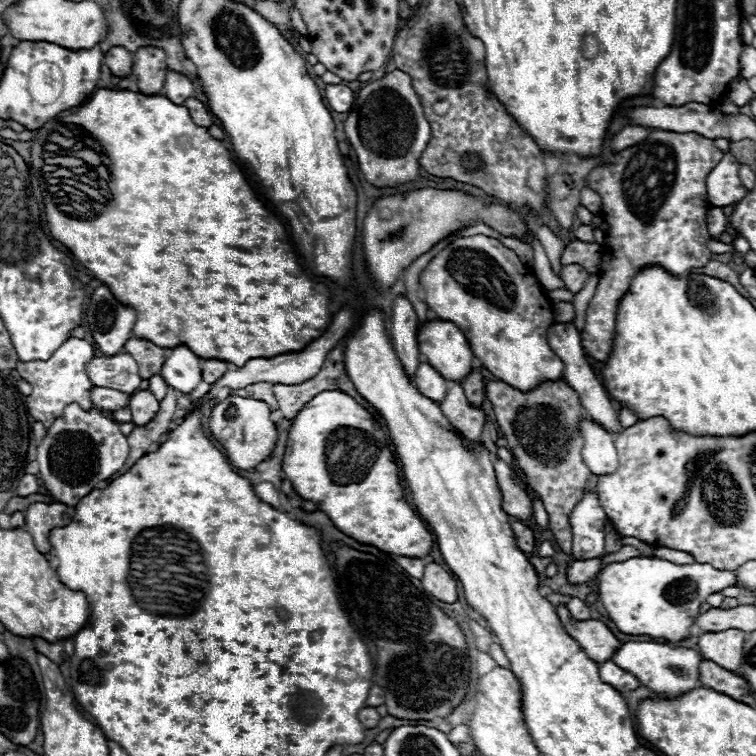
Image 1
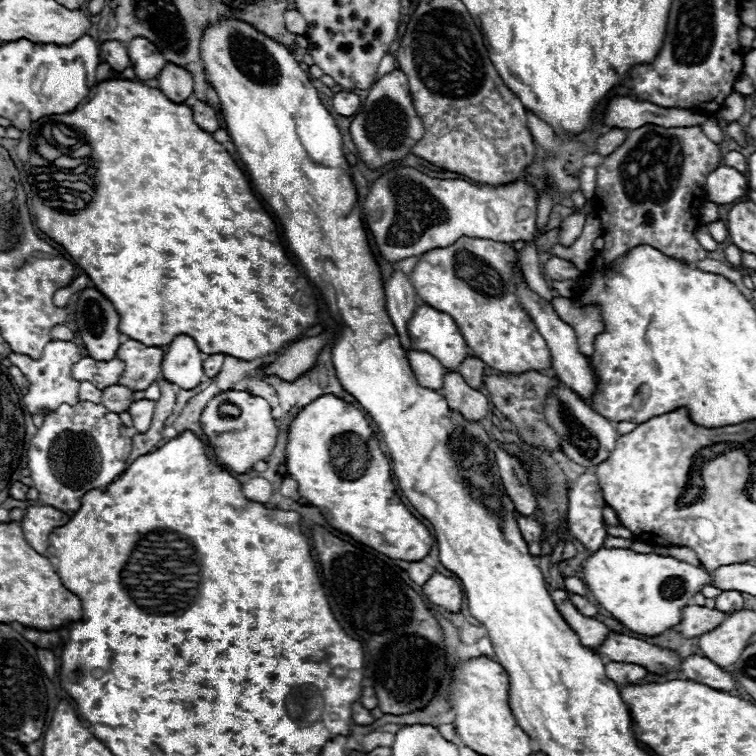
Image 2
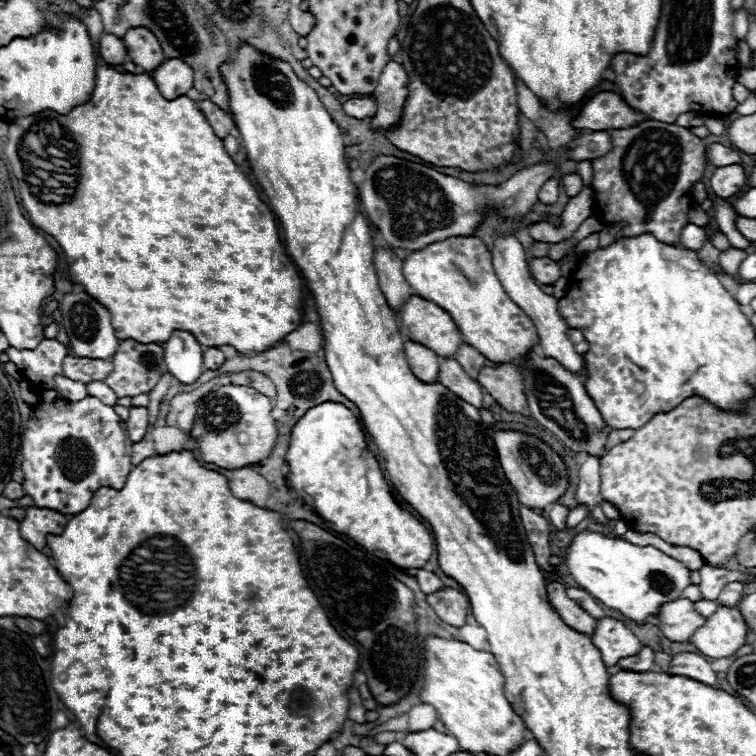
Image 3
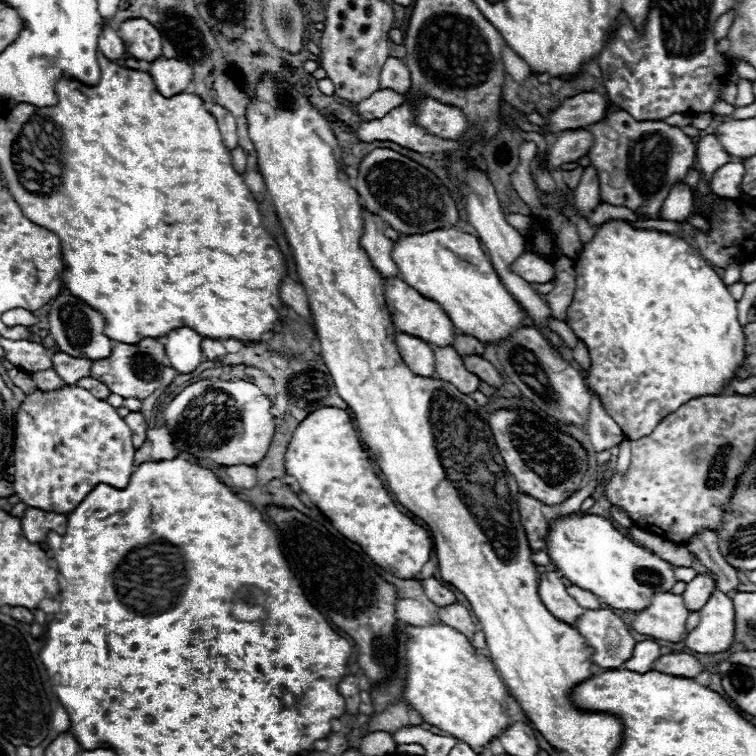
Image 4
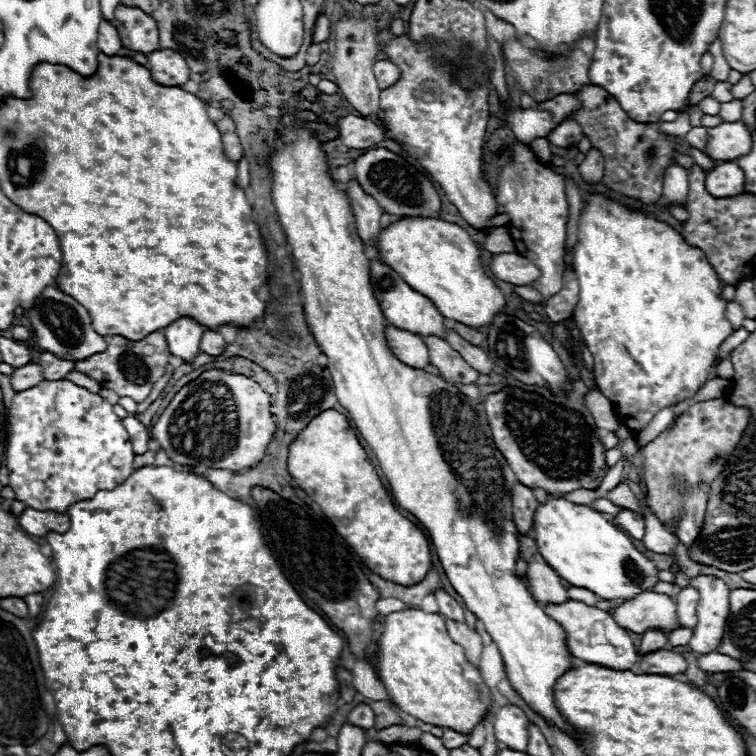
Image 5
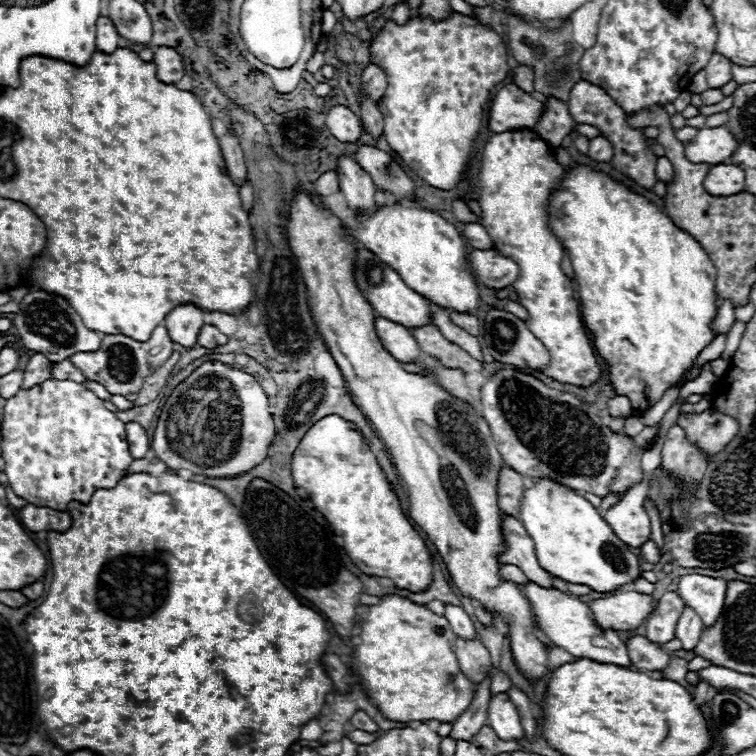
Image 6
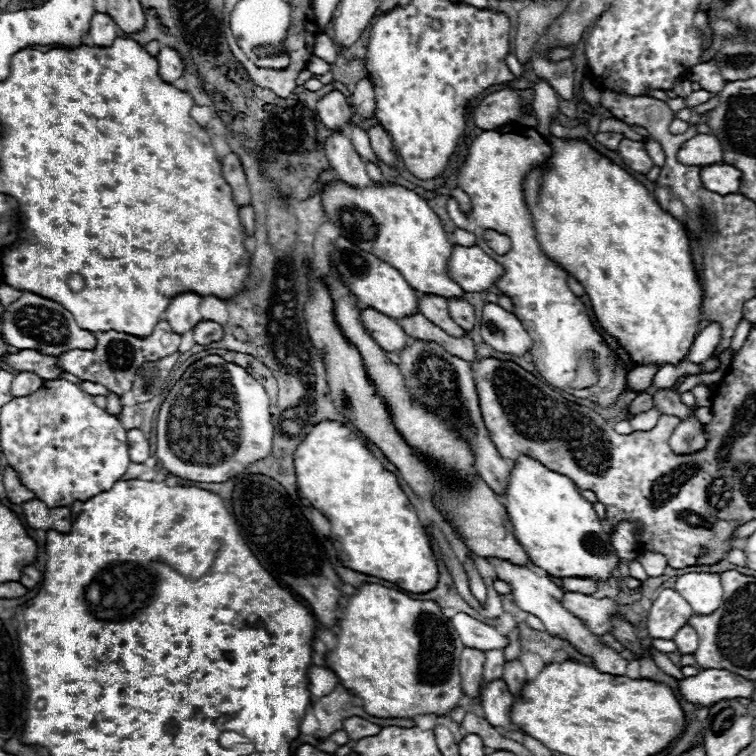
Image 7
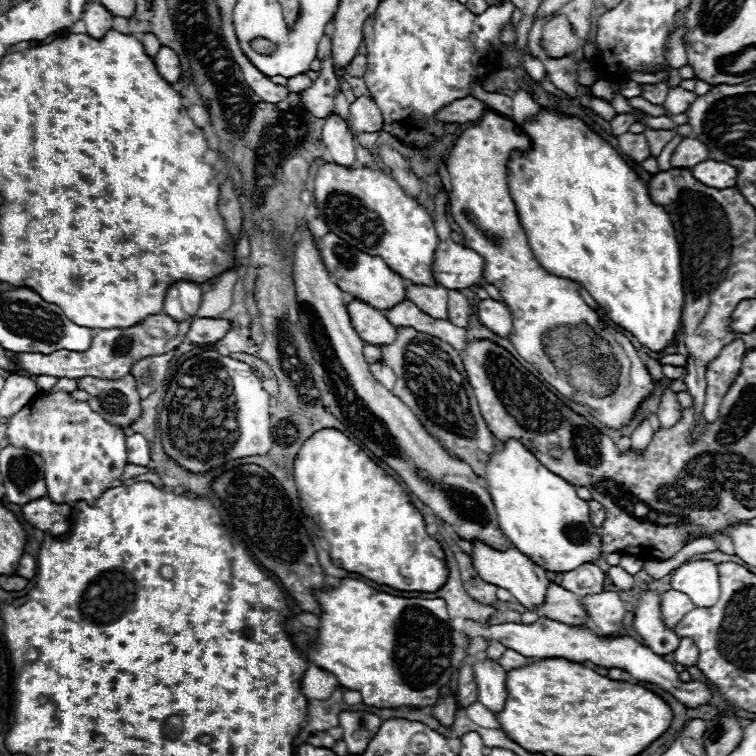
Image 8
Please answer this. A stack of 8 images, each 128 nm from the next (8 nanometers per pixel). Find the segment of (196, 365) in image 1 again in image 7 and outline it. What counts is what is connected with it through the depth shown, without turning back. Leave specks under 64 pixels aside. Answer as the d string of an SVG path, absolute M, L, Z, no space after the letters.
M194 292L176 296L164 312L164 320L170 324L172 332L176 332L180 336L190 332L202 320L200 304L202 304L202 298Z

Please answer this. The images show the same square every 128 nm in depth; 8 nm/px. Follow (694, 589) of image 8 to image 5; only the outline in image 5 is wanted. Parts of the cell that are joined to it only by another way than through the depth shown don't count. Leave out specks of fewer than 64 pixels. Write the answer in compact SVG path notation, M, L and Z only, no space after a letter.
M696 576L690 584L698 588L700 602L696 606L698 624L688 646L696 654L708 654L714 652L724 638L726 620L730 614L730 590L720 578L714 576Z

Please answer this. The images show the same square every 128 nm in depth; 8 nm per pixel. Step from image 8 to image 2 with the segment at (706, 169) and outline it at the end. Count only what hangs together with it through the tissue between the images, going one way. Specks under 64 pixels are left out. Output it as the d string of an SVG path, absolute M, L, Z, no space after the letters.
M720 164L714 172L708 174L704 190L710 202L730 204L748 194L748 180L738 170Z

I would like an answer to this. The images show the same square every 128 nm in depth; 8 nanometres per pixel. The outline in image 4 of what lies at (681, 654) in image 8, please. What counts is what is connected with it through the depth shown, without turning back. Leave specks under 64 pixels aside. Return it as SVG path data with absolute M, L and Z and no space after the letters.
M704 572L704 574L698 574L692 582L688 582L688 588L686 592L682 594L684 596L684 602L686 602L686 608L692 612L692 610L700 610L708 598L712 596L712 592L716 590L716 580L710 572Z

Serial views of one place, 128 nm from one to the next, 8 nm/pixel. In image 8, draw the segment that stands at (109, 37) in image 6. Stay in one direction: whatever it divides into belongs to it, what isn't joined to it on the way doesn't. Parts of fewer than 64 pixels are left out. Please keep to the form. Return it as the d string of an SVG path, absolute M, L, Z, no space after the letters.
M94 4L94 6L86 8L84 16L82 16L82 20L86 24L86 30L88 30L88 36L96 38L96 40L104 38L106 32L112 30L112 18L114 16L100 4Z

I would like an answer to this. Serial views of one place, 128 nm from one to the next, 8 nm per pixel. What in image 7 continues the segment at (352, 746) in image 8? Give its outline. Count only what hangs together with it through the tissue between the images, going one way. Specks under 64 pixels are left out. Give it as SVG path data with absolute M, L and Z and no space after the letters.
M352 716L352 718L344 720L344 730L350 734L352 742L356 742L356 740L360 740L364 736L376 736L376 734L380 734L382 728L378 724L372 724L372 722L360 718L360 716Z

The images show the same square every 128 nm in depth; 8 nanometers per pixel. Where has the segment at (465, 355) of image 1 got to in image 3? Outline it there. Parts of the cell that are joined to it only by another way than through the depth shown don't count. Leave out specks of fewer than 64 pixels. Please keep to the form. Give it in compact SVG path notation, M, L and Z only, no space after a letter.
M412 296L398 312L398 328L408 340L432 348L438 356L454 356L462 344L454 320L434 302Z

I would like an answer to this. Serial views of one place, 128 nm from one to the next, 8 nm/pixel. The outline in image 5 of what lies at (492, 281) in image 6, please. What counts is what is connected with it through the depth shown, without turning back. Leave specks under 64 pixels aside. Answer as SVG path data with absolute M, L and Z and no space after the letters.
M516 252L496 254L492 258L490 270L496 278L516 286L526 286L526 284L532 284L536 278L540 278L540 268Z

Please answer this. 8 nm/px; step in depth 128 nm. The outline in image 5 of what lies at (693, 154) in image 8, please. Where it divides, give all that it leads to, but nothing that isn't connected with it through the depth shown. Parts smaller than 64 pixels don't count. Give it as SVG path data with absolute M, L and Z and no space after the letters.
M722 122L708 128L706 154L712 160L734 160L752 150L752 136L744 122Z

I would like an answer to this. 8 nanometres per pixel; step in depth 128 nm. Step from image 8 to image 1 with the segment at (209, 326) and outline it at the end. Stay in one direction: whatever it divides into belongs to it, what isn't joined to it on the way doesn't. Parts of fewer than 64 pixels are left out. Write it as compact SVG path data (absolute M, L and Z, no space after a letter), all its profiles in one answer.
M202 360L202 376L204 376L204 382L214 384L226 372L228 372L228 364L226 362L222 362L222 360Z

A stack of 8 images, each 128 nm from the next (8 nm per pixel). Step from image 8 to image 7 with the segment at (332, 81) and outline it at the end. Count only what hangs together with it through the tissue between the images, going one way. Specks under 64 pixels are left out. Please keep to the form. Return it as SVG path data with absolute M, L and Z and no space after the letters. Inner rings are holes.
M318 34L316 44L314 44L314 56L320 56L326 62L334 62L334 58L338 56L338 46L334 44L334 40L328 34ZM334 90L318 100L318 116L326 128L344 130L344 126L352 122L352 108L344 94Z

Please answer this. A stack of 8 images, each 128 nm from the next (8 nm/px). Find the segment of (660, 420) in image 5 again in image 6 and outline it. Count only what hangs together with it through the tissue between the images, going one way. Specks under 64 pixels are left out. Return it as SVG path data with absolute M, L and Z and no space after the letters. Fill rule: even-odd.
M706 362L706 364L702 366L702 370L700 370L700 376L694 378L694 380L690 380L690 382L686 382L686 384L680 388L678 400L682 400L682 404L686 404L686 400L688 400L690 394L708 394L708 392L714 388L716 380L718 380L718 378L712 374L710 362ZM652 424L652 426L644 426L644 430L642 432L638 432L636 436L632 436L632 440L634 440L634 444L638 446L638 448L648 448L648 446L652 446L652 438L656 436L656 426L658 424Z

